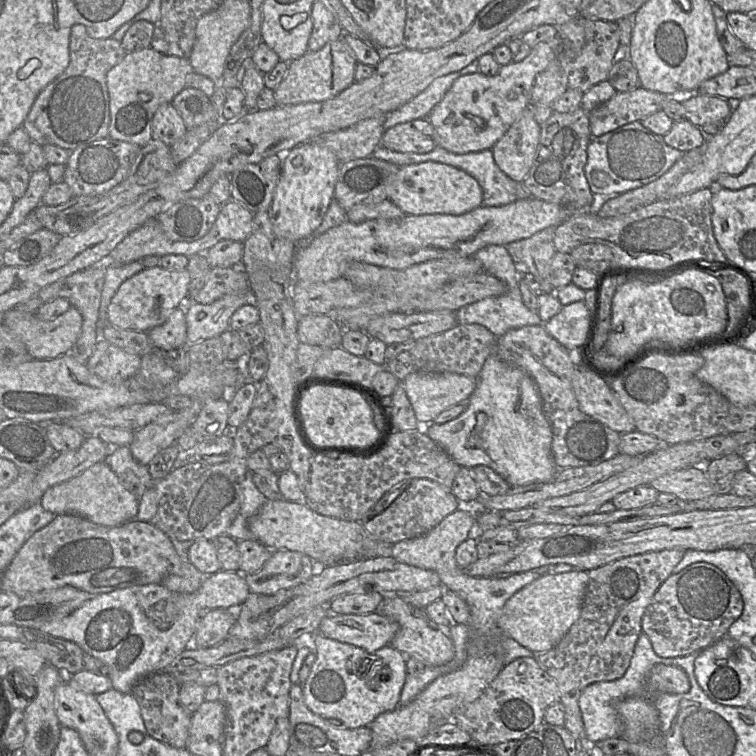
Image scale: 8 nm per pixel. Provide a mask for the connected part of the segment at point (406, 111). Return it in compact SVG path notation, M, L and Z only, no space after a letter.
M474 60L460 71L435 79L425 90L402 107L385 115L383 130L397 124L427 118L433 108L443 99L456 79L463 75L479 72L478 60Z

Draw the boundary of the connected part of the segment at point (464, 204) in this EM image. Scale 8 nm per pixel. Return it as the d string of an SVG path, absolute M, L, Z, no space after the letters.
M425 161L400 167L395 179L387 187L387 199L399 207L405 215L461 215L482 205L483 190L477 180L463 170L443 163Z

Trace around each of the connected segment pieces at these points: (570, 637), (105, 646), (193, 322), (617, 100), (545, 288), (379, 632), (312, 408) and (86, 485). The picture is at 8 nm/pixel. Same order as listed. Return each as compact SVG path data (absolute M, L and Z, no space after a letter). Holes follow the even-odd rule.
M680 548L650 551L617 559L587 571L589 580L579 618L551 650L534 656L540 667L551 676L559 689L560 702L565 707L564 727L580 742L586 742L582 713L578 705L580 695L588 685L612 681L623 677L627 671L639 635L642 617L660 585L673 573L686 550Z
M220 570L206 576L199 589L193 593L174 592L162 583L132 586L117 589L112 592L93 595L70 615L39 625L39 630L51 636L72 641L91 656L99 659L107 666L107 676L112 682L112 688L129 693L143 678L163 669L183 650L191 645L197 623L201 616L211 609L238 609L251 594L245 576L240 572ZM160 601L172 602L178 608L177 620L167 630L161 630L155 625L158 610L155 605Z
M250 287L247 294L225 295L210 304L194 301L186 303L187 343L219 337L229 329L230 318L234 312L247 303L252 303Z
M641 86L626 92L616 92L608 101L589 114L592 137L599 137L623 125L641 121L662 109L666 97L673 97Z
M556 227L545 228L529 238L505 246L510 257L521 269L531 273L540 284L542 293L555 293L550 282L550 266L555 255L553 243Z
M380 611L365 615L329 614L318 632L328 639L360 647L369 653L390 645L399 624Z
M316 385L307 390L300 410L309 439L316 445L334 445L370 450L381 438L374 407L356 390Z
M103 461L83 471L78 476L48 488L40 504L55 515L77 514L89 521L114 527L135 519L138 513L138 499L120 482L117 474Z

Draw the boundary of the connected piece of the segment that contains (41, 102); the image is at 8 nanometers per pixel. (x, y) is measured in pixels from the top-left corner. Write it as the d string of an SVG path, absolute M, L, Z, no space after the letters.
M74 24L70 31L70 61L67 68L36 97L22 127L40 146L60 146L67 151L109 137L110 112L106 83L108 71L120 63L127 51L112 37L92 38L86 27Z

